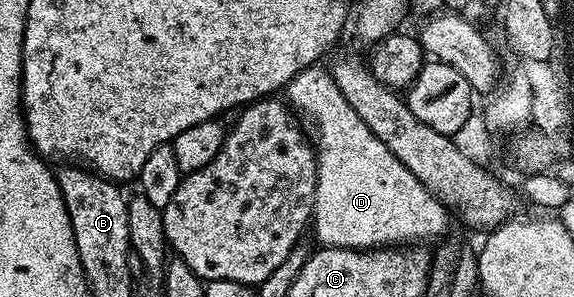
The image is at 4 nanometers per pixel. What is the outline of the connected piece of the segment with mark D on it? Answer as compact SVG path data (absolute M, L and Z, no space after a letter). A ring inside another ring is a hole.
M317 64L300 71L286 84L284 97L290 108L297 111L308 126L318 158L312 233L314 229L319 246L327 249L406 247L411 243L430 243L426 241L445 231L447 206L433 197L424 183L420 183L420 179L416 179L416 175L412 175L412 171L408 171L408 167L404 167L404 163L400 163L400 159L396 159L396 155L392 155L392 151L388 151L388 147L380 143L376 135L372 135L364 119L352 111L348 99L344 99L340 87L336 87L329 68Z

